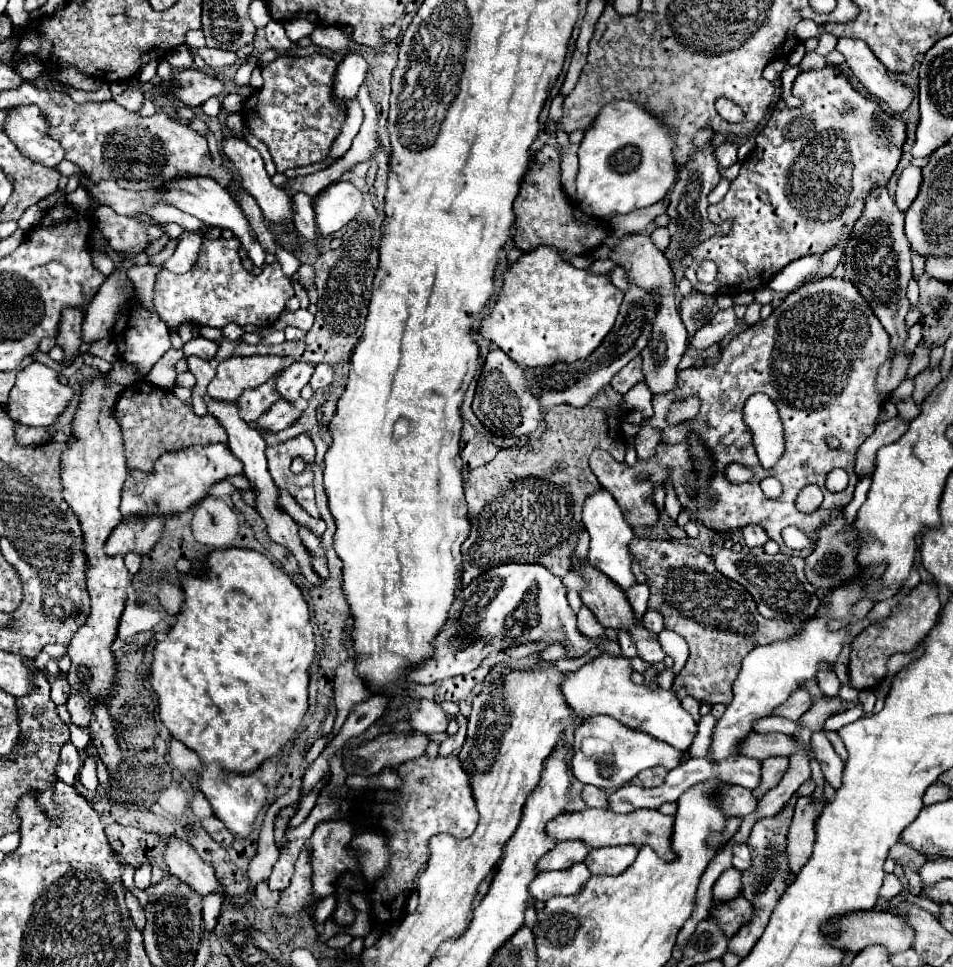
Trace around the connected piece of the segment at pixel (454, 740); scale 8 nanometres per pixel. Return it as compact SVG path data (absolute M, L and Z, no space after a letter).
M459 713L455 715L457 723L459 723L459 731L455 735L451 735L449 739L445 739L439 747L439 755L441 757L449 757L449 755L457 755L465 743L465 737L467 737L467 719Z

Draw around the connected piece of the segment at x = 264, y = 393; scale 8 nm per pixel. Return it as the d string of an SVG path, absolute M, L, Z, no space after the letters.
M269 379L267 383L245 391L239 397L239 401L237 401L239 403L239 411L241 411L241 419L245 419L247 423L253 423L277 399L279 399L279 393L275 391L275 379Z

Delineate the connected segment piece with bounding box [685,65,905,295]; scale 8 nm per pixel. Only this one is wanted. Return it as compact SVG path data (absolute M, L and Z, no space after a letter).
M827 65L817 71L799 73L793 83L793 95L801 99L801 105L797 109L789 109L783 101L775 105L771 119L757 133L755 149L743 161L727 195L723 201L709 207L709 221L715 225L729 221L731 231L727 235L713 235L691 249L695 263L709 259L717 265L717 277L709 285L697 279L697 265L685 269L685 277L701 293L739 295L755 291L765 287L787 263L799 257L845 247L853 223L861 217L867 193L873 187L887 185L899 163L905 143L905 123L897 115L887 115L875 101L857 93L837 67Z

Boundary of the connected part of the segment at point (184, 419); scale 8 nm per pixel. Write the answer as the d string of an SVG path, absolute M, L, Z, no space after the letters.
M137 381L125 387L113 407L113 415L121 425L129 471L139 469L149 473L153 471L153 463L167 451L179 451L183 447L225 441L225 429L221 429L213 415L195 415L189 403L177 399L173 393L159 389L147 381Z

